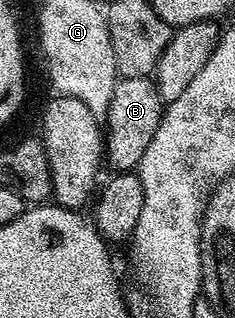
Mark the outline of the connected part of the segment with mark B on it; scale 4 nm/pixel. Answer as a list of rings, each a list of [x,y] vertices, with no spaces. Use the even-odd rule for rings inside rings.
[[[120,77],[114,85],[108,113],[104,119],[106,130],[105,154],[113,170],[129,172],[135,170],[153,140],[154,132],[164,115],[162,102],[155,82],[148,77]]]

